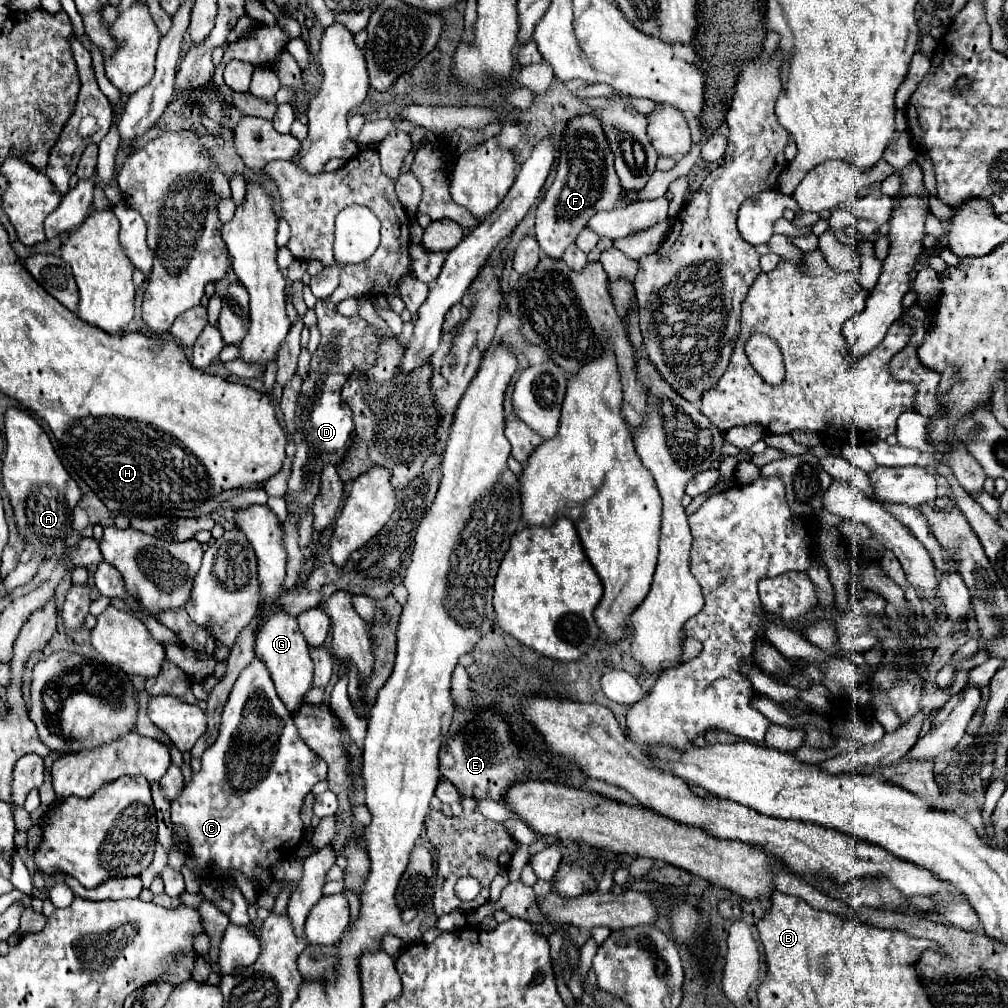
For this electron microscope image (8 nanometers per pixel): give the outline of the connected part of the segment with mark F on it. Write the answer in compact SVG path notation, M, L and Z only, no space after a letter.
M579 114L565 126L555 180L547 188L535 214L537 242L551 258L561 258L567 244L577 240L577 234L585 228L589 218L601 210L615 208L617 198L621 196L619 178L613 166L615 156L599 122L601 120L595 114Z

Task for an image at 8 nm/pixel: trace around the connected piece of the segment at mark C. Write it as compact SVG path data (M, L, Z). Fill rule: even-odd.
M257 658L237 678L221 714L219 736L203 752L201 760L205 774L195 776L183 788L181 796L171 802L173 824L183 824L189 830L191 852L197 858L197 864L203 864L207 868L219 866L227 872L241 870L247 878L253 880L257 888L269 886L269 868L277 860L283 860L285 854L295 850L297 844L303 840L303 824L299 818L299 810L305 794L311 792L311 788L319 780L327 778L327 764L315 752L311 752L307 744L297 736L293 714L283 706L281 698L275 692L269 670ZM223 762L227 762L229 768L227 776L223 776Z

